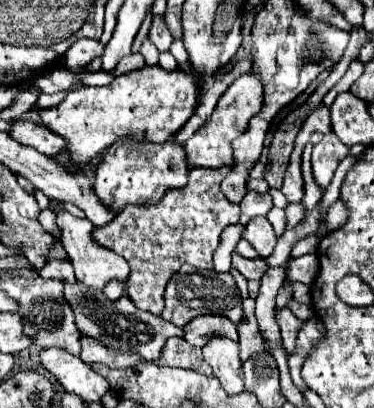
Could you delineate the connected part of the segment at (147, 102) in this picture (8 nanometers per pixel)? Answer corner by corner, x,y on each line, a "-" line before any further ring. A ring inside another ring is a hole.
146,65
140,71
116,77
104,87
80,87
78,91
68,91
58,105
40,109
40,119
66,139
76,167
84,167
118,139
132,137
136,141
164,143
174,137
194,115
200,103
200,93
202,85
196,75
184,73
182,69
166,71
160,65

